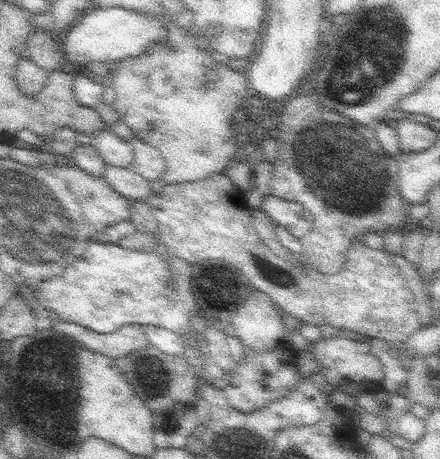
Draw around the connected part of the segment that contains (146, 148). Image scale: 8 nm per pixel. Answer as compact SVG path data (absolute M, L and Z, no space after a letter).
M132 138L130 142L134 146L134 170L144 176L144 180L150 184L156 178L164 176L166 170L166 160L162 152L150 144L146 144L140 138Z

